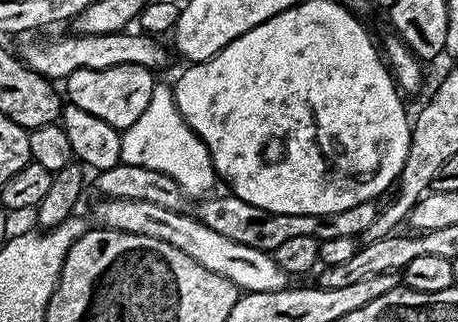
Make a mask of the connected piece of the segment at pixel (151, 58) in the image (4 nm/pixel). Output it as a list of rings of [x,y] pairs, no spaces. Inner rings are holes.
[[[130,31],[110,32],[109,34],[70,34],[56,40],[31,40],[21,51],[21,59],[34,72],[52,82],[66,81],[69,74],[77,70],[109,70],[109,66],[132,64],[160,70],[167,64],[167,48],[150,34],[130,36]]]

